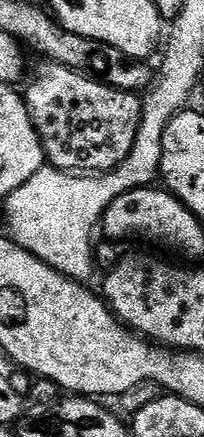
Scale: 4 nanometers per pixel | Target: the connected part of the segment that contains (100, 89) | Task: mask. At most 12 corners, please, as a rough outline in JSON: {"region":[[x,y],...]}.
{"region":[[44,60],[22,97],[47,165],[130,156],[141,95]]}

